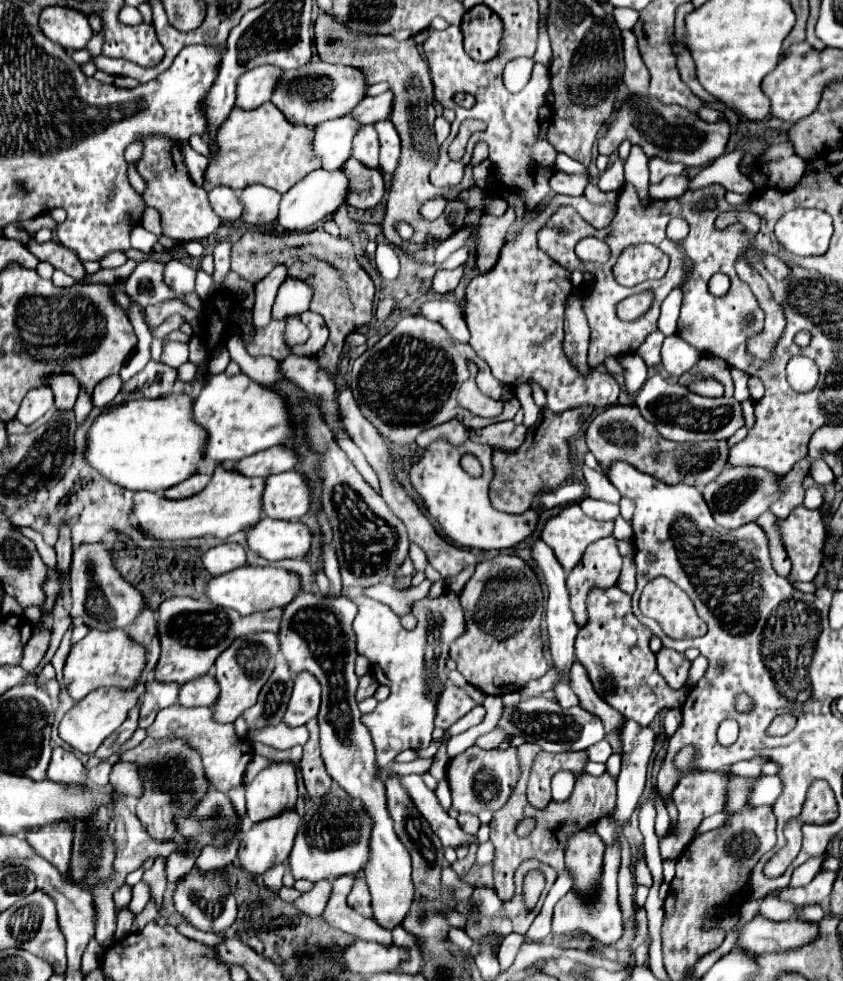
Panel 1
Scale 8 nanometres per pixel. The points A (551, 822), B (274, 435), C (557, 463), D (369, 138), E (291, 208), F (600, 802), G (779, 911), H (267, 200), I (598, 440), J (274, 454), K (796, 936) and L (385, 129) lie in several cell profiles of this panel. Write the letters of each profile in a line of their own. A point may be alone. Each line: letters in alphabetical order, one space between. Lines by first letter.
A F
B
C
D
E
G
H
I
J
K
L

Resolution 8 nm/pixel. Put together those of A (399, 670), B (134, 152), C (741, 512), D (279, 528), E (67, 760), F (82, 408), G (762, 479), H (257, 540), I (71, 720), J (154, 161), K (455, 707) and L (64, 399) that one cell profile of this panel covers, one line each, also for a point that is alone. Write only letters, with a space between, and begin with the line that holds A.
A
B
C G
D H
E
F
I
J
K
L

